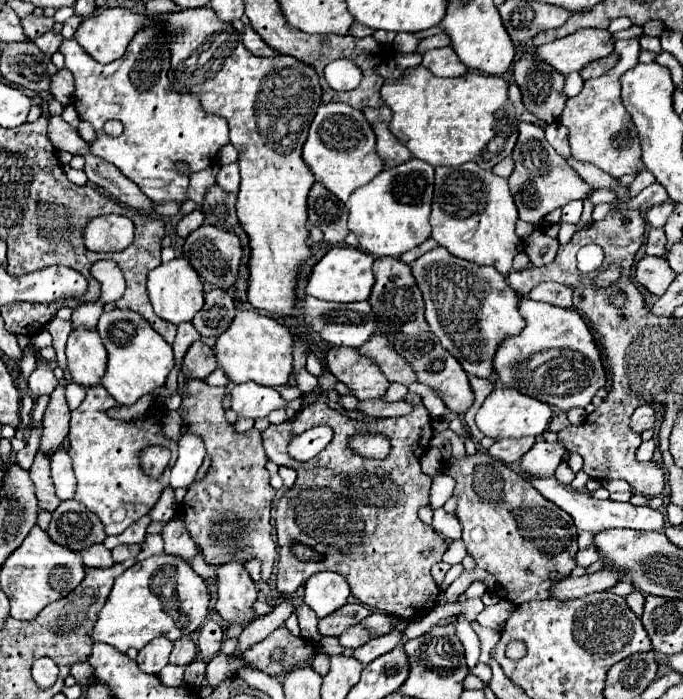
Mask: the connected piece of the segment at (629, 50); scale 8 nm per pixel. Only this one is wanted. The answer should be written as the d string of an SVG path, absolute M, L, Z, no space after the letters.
M628 38L628 40L616 40L614 52L620 54L620 64L614 66L610 72L606 72L600 78L592 78L584 84L582 92L574 98L568 98L566 108L560 116L560 124L568 128L570 148L572 156L580 162L590 162L604 170L606 174L620 178L624 174L632 174L636 170L642 170L642 150L636 126L622 106L620 100L620 74L630 70L638 64L638 52L640 52L640 40Z

